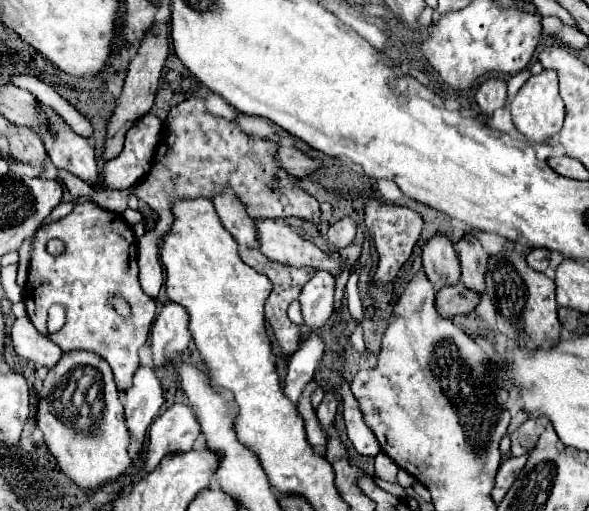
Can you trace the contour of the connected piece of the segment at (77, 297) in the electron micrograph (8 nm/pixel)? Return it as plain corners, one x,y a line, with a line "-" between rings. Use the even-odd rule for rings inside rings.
78,203
70,215
42,227
34,237
24,303
30,321
46,337
46,313
50,305
64,305
66,323
58,333
52,333
52,341
62,351
88,349
98,353
112,367
118,389
124,391
130,385
138,367
138,349
146,343
156,315
156,303
140,289
136,237
132,227
126,225
118,213
100,209
92,203
-
50,239
60,239
66,245
62,255
50,255
46,251
46,243
-
114,293
122,295
130,303
132,315
128,319
116,315
110,305
108,297

